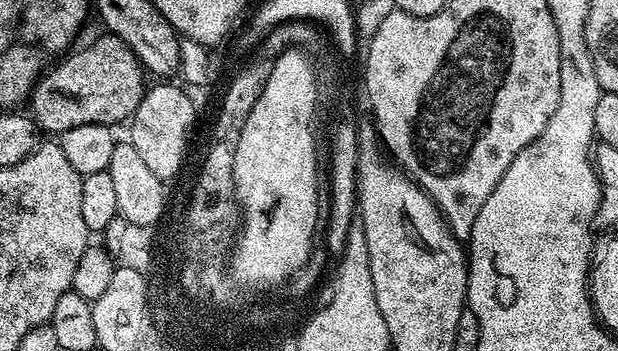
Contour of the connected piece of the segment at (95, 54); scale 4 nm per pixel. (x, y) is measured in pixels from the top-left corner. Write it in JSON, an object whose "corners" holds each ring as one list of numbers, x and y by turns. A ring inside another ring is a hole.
{"corners":[[107,33,101,36,101,39,100,36,93,38,91,43,81,46,79,48,81,51,73,50,65,54,61,58,65,59,49,75,39,76,30,96,30,104,32,103,30,114,41,132,59,133,66,129,74,129,77,125,98,125,99,123,117,125,116,123,122,122,123,119,124,122,131,120,132,115,138,109,140,99,146,90,144,68,137,61,135,53,128,48,126,41]]}

